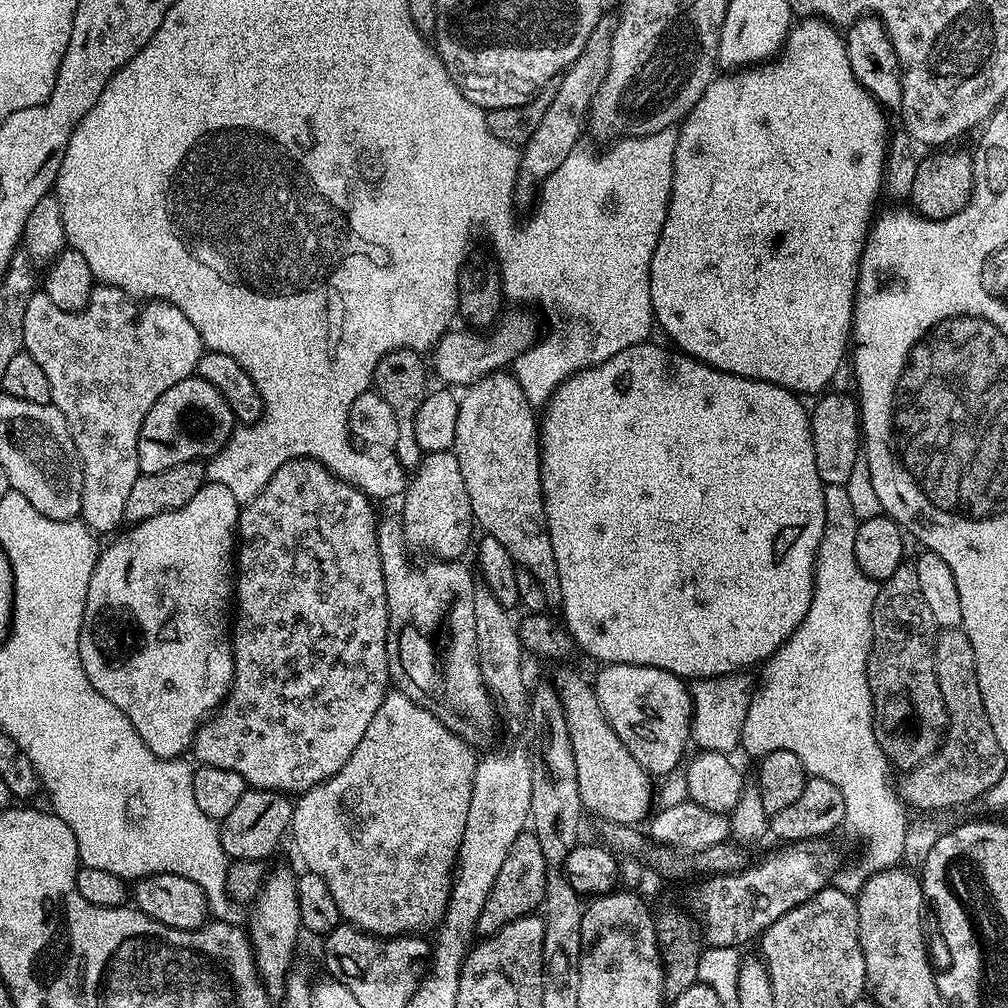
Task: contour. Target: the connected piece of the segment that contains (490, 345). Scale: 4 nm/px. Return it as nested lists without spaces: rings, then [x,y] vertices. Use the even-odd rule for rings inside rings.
[[[516,311],[520,312],[512,312],[508,317],[505,315],[491,329],[490,335],[492,335],[492,340],[487,340],[484,337],[487,335],[477,334],[472,330],[463,330],[464,332],[449,330],[445,332],[430,352],[430,368],[434,373],[435,379],[437,376],[444,383],[441,385],[444,386],[456,386],[452,384],[467,386],[474,383],[475,380],[480,380],[481,377],[488,375],[489,372],[494,372],[511,365],[516,357],[523,356],[525,350],[531,344],[535,344],[538,339],[536,320],[528,313],[531,311]]]

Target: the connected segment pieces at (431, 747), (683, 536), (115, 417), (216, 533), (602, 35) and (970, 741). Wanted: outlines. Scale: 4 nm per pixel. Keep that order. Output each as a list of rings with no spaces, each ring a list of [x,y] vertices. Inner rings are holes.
[[[392,690],[385,696],[382,706],[378,706],[378,714],[374,714],[366,734],[362,734],[362,742],[358,742],[354,754],[350,754],[350,762],[346,762],[346,766],[342,766],[338,774],[322,781],[308,792],[299,793],[292,810],[290,840],[292,836],[297,854],[304,859],[303,867],[318,874],[318,878],[322,878],[322,882],[330,886],[330,894],[334,894],[334,902],[338,902],[341,917],[351,927],[362,932],[370,932],[374,936],[403,936],[424,930],[420,928],[431,929],[443,921],[444,911],[448,905],[448,892],[452,888],[456,855],[460,849],[462,834],[466,830],[466,814],[470,814],[472,783],[478,759],[477,753],[472,753],[472,748],[473,745],[469,741],[463,740],[457,732],[451,732],[447,724],[443,724],[431,708],[414,703],[405,692]]]
[[[645,342],[645,343],[643,343],[643,344],[635,344],[635,345],[634,345],[634,346],[630,346],[630,347],[629,347],[629,348],[627,348],[627,349],[626,349],[626,350],[622,350],[622,351],[621,351],[621,352],[619,352],[619,353],[618,353],[618,354],[614,354],[614,358],[610,358],[610,359],[609,359],[609,360],[607,360],[607,361],[606,361],[606,362],[602,362],[602,363],[601,363],[601,364],[599,364],[599,365],[598,365],[598,366],[594,366],[594,367],[593,367],[593,368],[587,368],[587,369],[586,369],[586,370],[582,370],[582,371],[581,371],[581,372],[576,372],[576,373],[574,373],[574,375],[572,375],[572,376],[571,376],[571,378],[569,378],[569,379],[568,379],[568,380],[567,380],[567,381],[566,381],[566,382],[565,382],[565,383],[564,383],[564,384],[559,384],[559,385],[558,385],[558,387],[556,387],[556,391],[555,391],[555,392],[553,392],[553,394],[552,394],[552,396],[551,396],[551,397],[550,397],[550,398],[549,398],[549,400],[548,400],[548,402],[547,402],[547,405],[546,405],[546,407],[545,407],[545,408],[544,408],[544,409],[543,409],[543,412],[542,412],[542,419],[541,419],[541,420],[540,420],[540,421],[539,421],[539,426],[540,426],[540,481],[541,481],[541,482],[542,482],[542,490],[543,490],[543,491],[544,491],[544,509],[545,509],[545,510],[546,510],[546,518],[547,518],[547,519],[548,519],[548,529],[549,529],[549,530],[550,530],[550,542],[551,542],[551,543],[552,543],[552,545],[553,545],[553,546],[554,546],[554,558],[555,558],[555,559],[556,559],[556,561],[557,561],[557,562],[558,562],[558,578],[559,578],[559,579],[560,579],[560,581],[561,581],[561,582],[562,582],[562,602],[561,602],[561,603],[560,603],[560,608],[561,608],[561,609],[562,609],[562,613],[563,613],[563,612],[564,612],[564,620],[563,620],[563,619],[562,619],[562,624],[563,624],[563,627],[565,627],[565,628],[567,628],[567,630],[568,630],[568,632],[569,632],[569,634],[570,634],[570,635],[572,635],[572,642],[573,642],[573,645],[575,645],[575,647],[576,647],[576,648],[577,648],[577,649],[579,649],[579,651],[580,651],[580,648],[581,648],[581,650],[582,650],[582,651],[584,651],[584,652],[585,652],[585,654],[586,654],[586,655],[588,655],[588,656],[593,656],[593,658],[594,658],[594,659],[596,659],[596,660],[600,660],[600,661],[599,661],[599,663],[600,663],[600,664],[601,664],[601,665],[606,665],[606,664],[619,664],[619,665],[621,665],[621,666],[627,666],[627,665],[629,665],[629,664],[637,664],[637,665],[638,665],[638,666],[654,666],[654,667],[655,667],[655,668],[657,668],[657,669],[658,669],[658,670],[666,670],[666,671],[667,671],[667,672],[669,672],[669,673],[670,673],[670,674],[674,674],[674,675],[675,675],[675,676],[678,676],[678,677],[681,677],[681,678],[683,678],[683,679],[684,679],[684,680],[685,680],[685,681],[688,681],[688,682],[695,682],[695,681],[698,681],[698,680],[709,680],[709,679],[710,679],[710,678],[714,678],[714,677],[715,677],[715,676],[729,676],[729,674],[731,674],[731,673],[732,673],[732,672],[743,672],[743,671],[745,671],[745,670],[752,670],[752,667],[754,667],[754,666],[755,666],[755,664],[760,664],[760,665],[763,665],[763,664],[764,664],[764,663],[765,663],[765,662],[767,662],[767,660],[768,660],[768,659],[769,659],[769,658],[771,658],[771,657],[772,657],[772,655],[773,655],[773,654],[775,654],[775,653],[776,653],[776,652],[777,652],[777,651],[778,651],[778,650],[779,650],[779,648],[780,648],[780,647],[782,647],[782,646],[783,646],[783,644],[784,644],[784,643],[785,643],[785,642],[787,642],[787,641],[788,641],[788,639],[789,639],[789,638],[790,638],[790,634],[794,634],[794,630],[795,630],[795,629],[796,629],[796,627],[797,627],[797,626],[799,626],[799,624],[800,624],[800,623],[801,623],[801,622],[802,622],[802,618],[806,618],[806,610],[810,610],[810,602],[811,602],[811,601],[812,601],[812,579],[813,579],[813,578],[814,578],[814,574],[815,574],[815,573],[816,573],[816,555],[817,555],[817,554],[818,554],[818,542],[822,542],[822,530],[823,530],[823,529],[824,529],[824,527],[825,527],[825,526],[826,526],[826,506],[825,506],[825,505],[824,505],[824,490],[825,490],[825,487],[826,487],[826,485],[825,485],[825,484],[823,484],[823,483],[822,483],[822,481],[821,481],[821,480],[820,480],[820,475],[819,475],[819,474],[818,474],[818,466],[817,466],[817,465],[816,465],[816,463],[815,463],[815,462],[814,462],[814,446],[813,446],[813,445],[812,445],[812,418],[811,418],[811,415],[810,415],[810,412],[809,412],[809,409],[808,409],[808,408],[807,408],[807,407],[806,407],[806,408],[805,408],[805,409],[804,409],[804,404],[803,404],[803,402],[802,402],[802,401],[800,401],[800,400],[803,400],[803,399],[801,399],[801,397],[800,397],[800,396],[799,396],[799,395],[797,395],[797,393],[794,393],[794,392],[792,392],[792,391],[790,391],[790,389],[788,389],[788,388],[784,388],[784,387],[783,387],[783,386],[781,386],[781,385],[780,385],[780,384],[767,384],[767,383],[766,383],[766,381],[764,381],[764,380],[751,380],[751,379],[750,379],[750,378],[746,378],[746,377],[745,377],[745,376],[735,376],[735,375],[734,375],[734,374],[730,374],[730,373],[729,373],[729,372],[720,372],[720,371],[718,371],[718,370],[717,370],[717,369],[716,369],[716,368],[712,368],[712,367],[711,367],[711,366],[709,366],[709,365],[708,365],[708,364],[703,364],[703,362],[701,362],[701,361],[700,361],[700,360],[695,360],[695,359],[694,359],[694,358],[693,358],[693,356],[686,356],[686,355],[684,355],[684,353],[683,353],[683,352],[681,352],[681,351],[679,351],[679,350],[673,350],[673,349],[672,349],[672,348],[671,348],[671,347],[668,347],[668,348],[669,348],[669,349],[668,349],[668,348],[659,348],[659,346],[658,346],[658,345],[656,345],[656,344],[652,344],[652,343],[653,343],[653,342]]]
[[[108,284],[93,287],[90,302],[88,303],[90,310],[83,308],[80,311],[80,320],[74,320],[74,312],[58,310],[58,306],[54,306],[54,302],[50,302],[50,298],[42,290],[33,291],[32,297],[26,302],[26,322],[22,322],[23,351],[32,355],[34,362],[38,362],[38,366],[42,366],[42,371],[45,372],[46,378],[50,382],[52,403],[66,418],[68,429],[74,438],[74,446],[78,450],[80,465],[84,471],[84,477],[82,478],[82,506],[80,507],[79,519],[83,520],[96,534],[112,531],[112,533],[115,533],[117,531],[115,528],[119,524],[123,525],[125,523],[126,498],[130,494],[130,489],[134,486],[134,482],[142,475],[138,466],[138,438],[142,430],[142,422],[146,422],[146,414],[150,414],[150,406],[154,406],[154,402],[158,402],[158,398],[162,398],[162,394],[166,394],[166,390],[170,390],[170,386],[174,386],[178,382],[185,380],[187,376],[193,375],[198,362],[202,358],[202,354],[206,351],[198,330],[194,330],[194,324],[186,318],[186,314],[182,314],[182,310],[178,310],[174,305],[166,304],[162,300],[150,300],[147,303],[148,312],[142,318],[142,316],[138,316],[138,310],[144,310],[144,302],[137,302],[133,297],[126,295],[122,289],[111,288]],[[82,322],[84,324],[88,322],[88,330],[84,330],[84,334],[82,334]]]
[[[206,482],[178,510],[170,510],[162,514],[154,514],[154,518],[146,518],[141,524],[131,525],[125,536],[117,535],[112,545],[108,549],[101,551],[96,558],[94,574],[90,574],[90,586],[86,590],[86,606],[84,607],[84,617],[80,627],[80,657],[82,658],[82,670],[86,670],[86,678],[126,718],[130,718],[130,726],[140,732],[142,742],[163,760],[174,760],[183,757],[192,747],[192,740],[196,736],[196,731],[204,725],[228,699],[228,692],[232,688],[234,678],[234,662],[232,661],[232,637],[230,635],[230,617],[234,612],[234,553],[238,548],[238,525],[240,522],[241,501],[226,490],[226,486]]]
[[[608,18],[600,19],[598,26],[594,26],[584,53],[559,77],[560,85],[558,94],[554,94],[554,102],[546,106],[546,114],[542,114],[538,130],[534,130],[528,143],[523,145],[520,152],[520,179],[516,185],[516,195],[521,205],[531,205],[537,185],[550,174],[554,174],[554,170],[558,170],[558,166],[562,166],[562,162],[566,162],[566,158],[570,158],[570,154],[577,151],[579,144],[576,143],[579,142],[580,135],[586,132],[592,100],[608,73],[613,27],[613,21]]]
[[[963,627],[945,628],[936,634],[936,676],[946,689],[948,706],[948,731],[940,749],[929,760],[923,760],[914,769],[905,771],[898,784],[898,795],[905,805],[916,808],[960,808],[971,800],[979,801],[998,782],[998,778],[1006,775],[1006,757],[1002,754],[1002,746],[998,746],[998,738],[994,738],[994,730],[986,718],[986,706],[982,706],[982,690],[978,690],[978,674],[974,662],[974,646],[970,646],[970,638]]]

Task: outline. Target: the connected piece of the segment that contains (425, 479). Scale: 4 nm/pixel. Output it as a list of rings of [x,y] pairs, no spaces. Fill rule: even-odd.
[[[452,451],[429,452],[421,459],[420,467],[408,481],[402,503],[404,539],[413,549],[432,552],[428,554],[437,560],[460,560],[468,543],[470,548],[472,528],[474,532],[470,498],[466,494],[466,482],[462,482],[462,470],[458,470],[458,458]]]

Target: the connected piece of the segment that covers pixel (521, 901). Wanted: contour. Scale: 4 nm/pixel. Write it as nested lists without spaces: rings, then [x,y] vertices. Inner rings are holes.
[[[520,832],[518,838],[514,838],[514,846],[510,846],[510,854],[506,854],[506,862],[502,862],[502,870],[498,870],[498,878],[494,878],[494,890],[490,890],[486,906],[482,906],[482,912],[478,914],[477,933],[481,937],[492,936],[502,926],[533,915],[543,905],[547,877],[548,864],[535,832]]]

